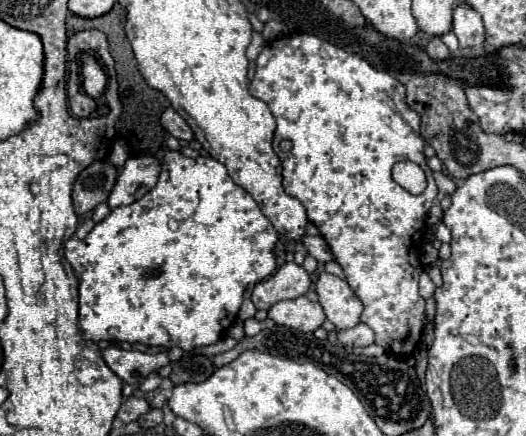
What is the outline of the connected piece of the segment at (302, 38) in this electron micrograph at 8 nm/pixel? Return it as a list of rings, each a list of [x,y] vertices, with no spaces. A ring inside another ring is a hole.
[[[296,34],[296,36],[286,36],[286,38],[278,38],[278,40],[272,40],[264,46],[264,50],[260,52],[258,60],[256,60],[256,74],[254,74],[254,80],[250,82],[250,94],[264,100],[274,118],[276,118],[276,132],[274,132],[274,140],[272,140],[272,148],[274,152],[278,154],[280,162],[282,162],[282,184],[286,188],[286,192],[294,198],[298,198],[304,206],[306,206],[306,214],[308,214],[308,220],[322,232],[322,238],[328,242],[332,254],[334,254],[334,260],[340,264],[340,268],[344,270],[346,274],[346,282],[350,284],[350,288],[354,290],[354,294],[360,298],[360,302],[364,304],[364,312],[360,316],[360,322],[368,324],[374,334],[376,334],[376,344],[382,346],[388,354],[394,354],[394,356],[400,356],[400,358],[408,358],[414,354],[414,348],[420,344],[422,340],[422,330],[426,326],[426,300],[418,294],[418,278],[420,274],[424,272],[424,266],[420,264],[420,246],[422,246],[422,230],[424,230],[424,222],[426,222],[426,214],[438,194],[438,188],[436,188],[436,182],[434,182],[434,176],[432,176],[432,170],[428,168],[426,164],[426,158],[424,158],[424,138],[420,136],[418,132],[418,124],[420,124],[420,116],[410,110],[404,102],[406,94],[404,94],[404,86],[396,80],[395,76],[391,72],[384,72],[384,70],[376,70],[374,66],[370,66],[360,54],[350,54],[314,34]],[[288,140],[292,144],[290,150],[284,150],[282,148],[282,142]],[[402,160],[412,160],[416,162],[424,172],[426,172],[426,180],[428,180],[428,186],[422,194],[414,196],[410,194],[408,190],[404,190],[400,184],[396,184],[392,180],[392,166],[396,162],[402,162]]]

